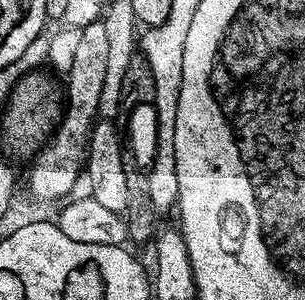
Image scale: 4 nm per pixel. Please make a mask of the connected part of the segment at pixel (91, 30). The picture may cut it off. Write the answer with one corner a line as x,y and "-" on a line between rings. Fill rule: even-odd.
103,20
90,23
80,30
80,45
74,54
74,63
66,75
68,86
62,89
62,116
44,146
31,162
32,170
28,173
28,189
40,201
56,201
63,193
64,196
71,194
78,175
85,172
88,136
91,135
93,124
98,117
98,99
102,97
102,82
106,79
107,51
107,32

